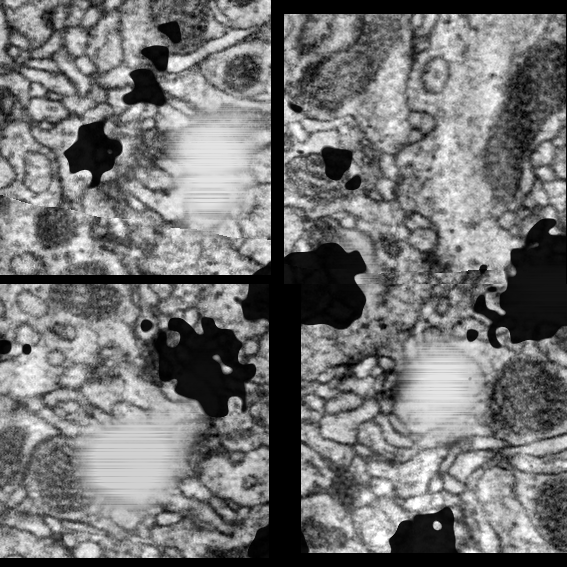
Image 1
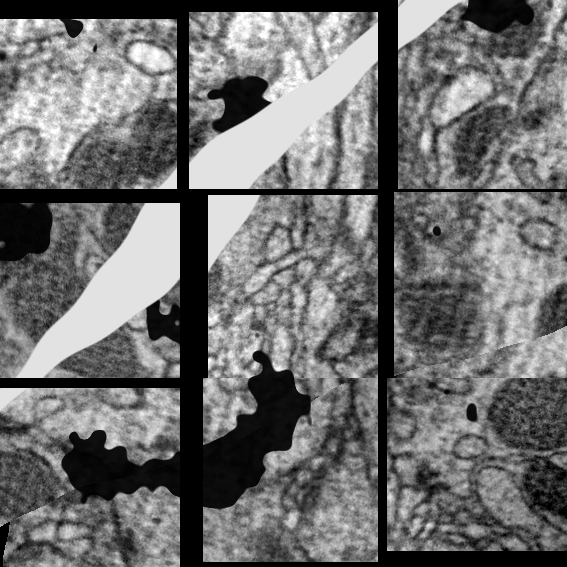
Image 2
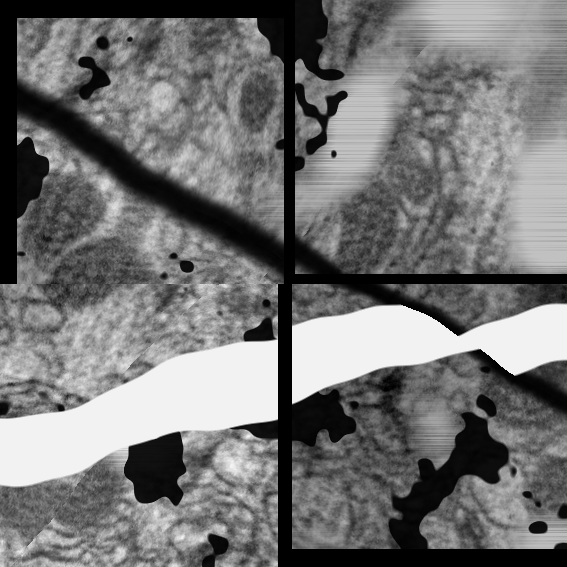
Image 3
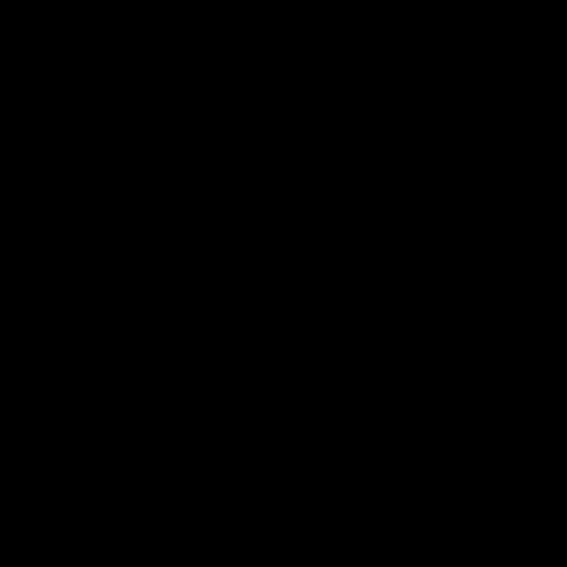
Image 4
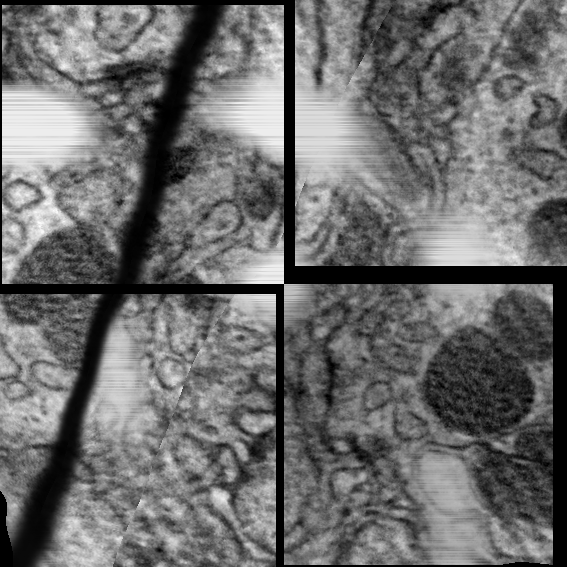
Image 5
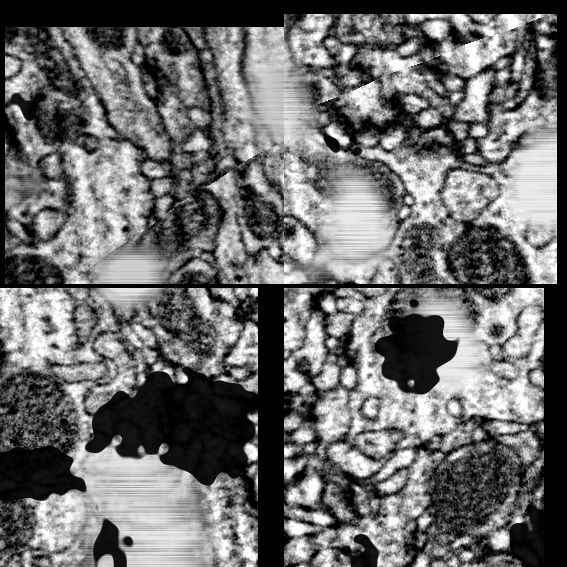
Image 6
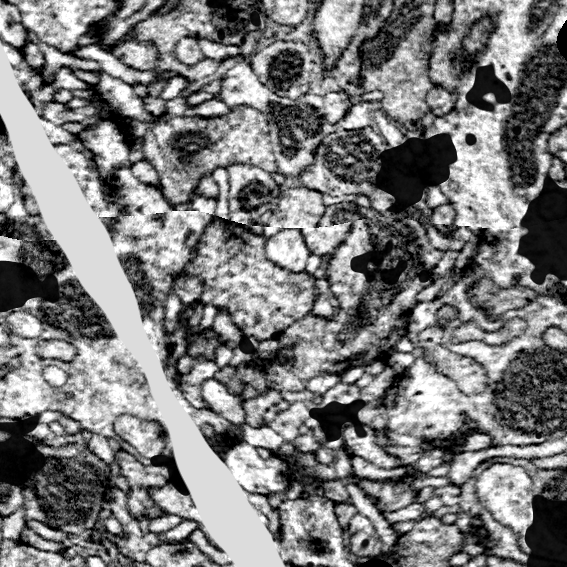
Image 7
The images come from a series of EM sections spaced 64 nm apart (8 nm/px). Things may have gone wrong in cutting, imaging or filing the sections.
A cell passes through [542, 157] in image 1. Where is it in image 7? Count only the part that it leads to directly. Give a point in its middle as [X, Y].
[563, 139]

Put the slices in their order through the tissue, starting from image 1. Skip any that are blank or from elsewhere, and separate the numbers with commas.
1, 7, 3, 6, 5, 2

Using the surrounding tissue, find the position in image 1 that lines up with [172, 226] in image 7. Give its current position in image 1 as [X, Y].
[139, 230]

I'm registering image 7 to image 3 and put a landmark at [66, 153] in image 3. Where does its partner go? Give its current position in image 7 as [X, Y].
[13, 191]

